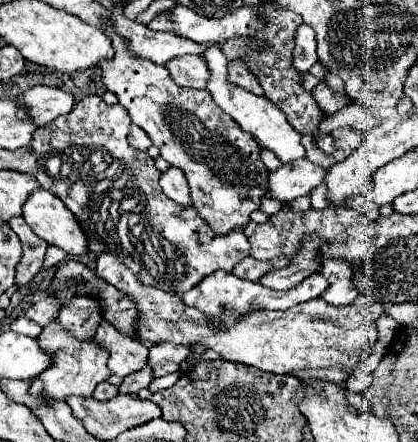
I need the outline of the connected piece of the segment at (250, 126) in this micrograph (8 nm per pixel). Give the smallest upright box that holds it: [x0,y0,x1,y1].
[202,45,306,165]

